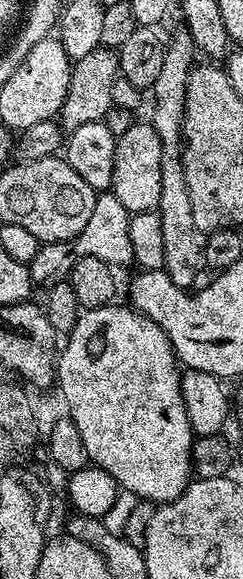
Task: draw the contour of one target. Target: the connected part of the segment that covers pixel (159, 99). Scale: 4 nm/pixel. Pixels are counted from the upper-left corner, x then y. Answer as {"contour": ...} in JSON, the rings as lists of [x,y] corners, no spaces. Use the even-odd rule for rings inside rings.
{"contour":[[[180,25],[172,36],[167,36],[162,69],[150,88],[152,95],[150,122],[154,133],[158,133],[158,141],[162,141],[162,197],[158,197],[156,206],[162,221],[162,257],[164,258],[162,269],[168,274],[170,281],[174,281],[174,285],[185,289],[197,286],[196,278],[200,275],[200,266],[204,267],[206,263],[206,243],[198,225],[194,225],[194,208],[190,205],[190,189],[186,186],[186,169],[182,169],[186,85],[197,59],[196,42],[192,40],[192,34],[189,33],[187,26]]]}

